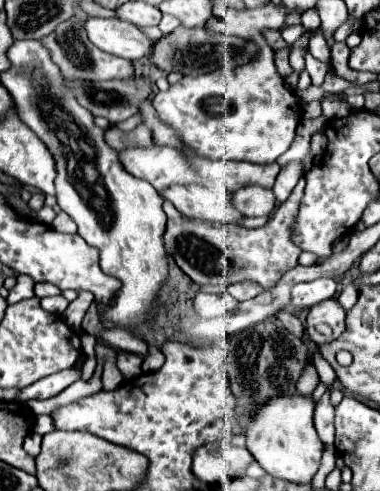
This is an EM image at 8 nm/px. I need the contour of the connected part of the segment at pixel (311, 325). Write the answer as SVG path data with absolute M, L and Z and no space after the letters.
M336 298L312 306L306 318L308 338L318 346L336 340L344 332L344 316L346 312Z

